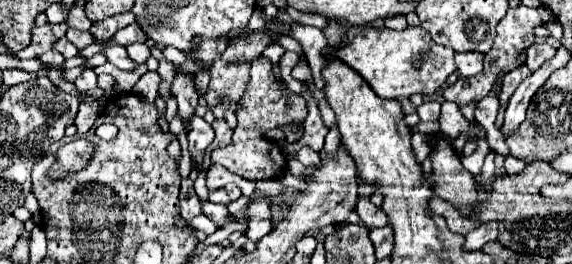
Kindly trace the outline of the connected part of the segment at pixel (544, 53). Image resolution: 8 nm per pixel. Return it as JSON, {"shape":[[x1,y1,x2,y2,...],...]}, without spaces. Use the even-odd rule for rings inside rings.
{"shape":[[533,44,529,50,527,50,527,60,525,60,525,64,527,64,527,68,531,70,531,72,535,72,545,60,549,60,549,58,553,58,555,56,555,48,551,48,549,44]]}

